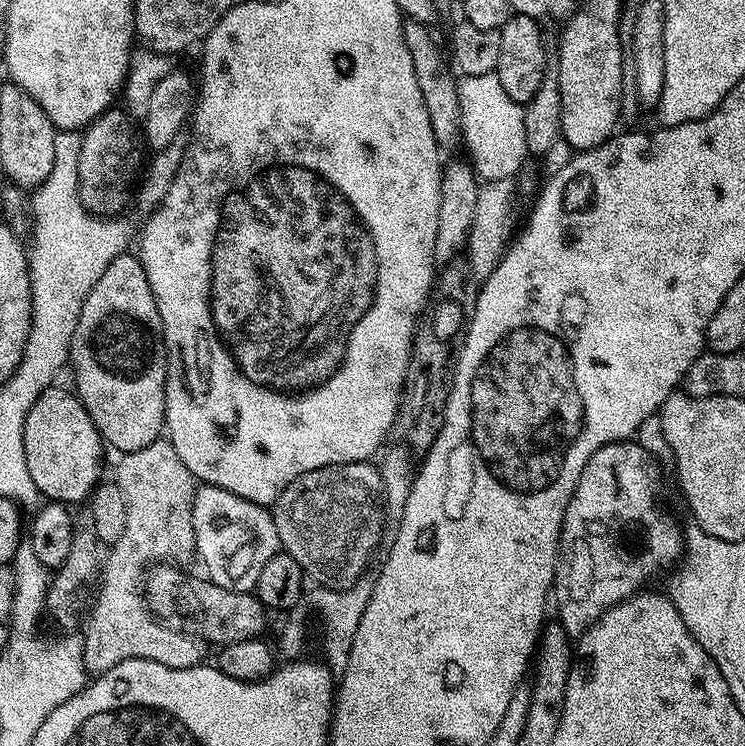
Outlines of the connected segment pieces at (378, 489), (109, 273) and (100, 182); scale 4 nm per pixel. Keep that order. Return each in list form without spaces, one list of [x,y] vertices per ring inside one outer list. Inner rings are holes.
[[[371,463],[335,464],[310,474],[302,474],[270,506],[272,521],[278,530],[280,547],[302,566],[305,577],[317,580],[321,589],[352,588],[365,575],[372,551],[386,536],[382,478]]]
[[[125,254],[114,258],[110,266],[106,266],[106,271],[102,273],[102,278],[98,278],[98,283],[94,285],[94,290],[86,294],[82,302],[82,310],[78,314],[76,329],[72,335],[72,347],[70,349],[70,372],[76,375],[76,385],[74,391],[80,397],[84,408],[90,414],[94,426],[100,431],[100,438],[109,449],[117,448],[117,453],[123,454],[142,450],[142,446],[150,446],[150,442],[161,439],[165,431],[164,426],[164,383],[168,377],[168,357],[164,351],[164,327],[160,325],[160,315],[154,294],[150,290],[150,282],[146,278],[146,270],[142,266],[139,255]]]
[[[113,106],[83,129],[78,158],[78,186],[82,206],[94,216],[112,218],[129,207],[134,192],[132,179],[140,168],[141,144],[137,125],[135,128],[132,124],[135,124],[133,117],[127,111]]]

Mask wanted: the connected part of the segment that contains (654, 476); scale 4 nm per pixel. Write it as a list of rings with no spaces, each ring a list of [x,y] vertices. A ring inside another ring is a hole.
[[[636,442],[607,444],[599,448],[586,462],[582,478],[578,480],[570,502],[563,508],[560,555],[556,561],[554,581],[554,608],[556,604],[560,611],[558,622],[573,638],[580,637],[606,610],[636,595],[647,585],[644,583],[651,576],[658,575],[663,568],[671,569],[684,554],[681,521],[664,512],[660,505],[661,465],[657,457],[651,456],[642,445],[632,443]]]

